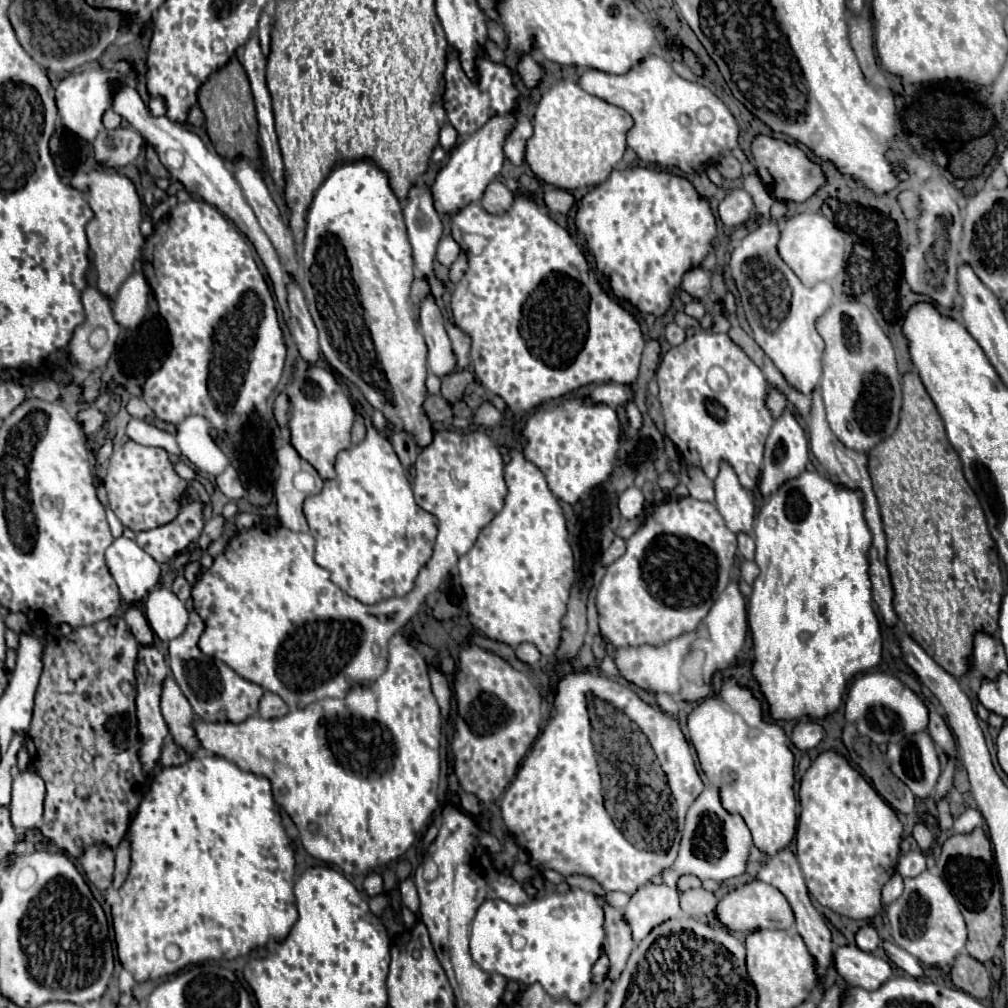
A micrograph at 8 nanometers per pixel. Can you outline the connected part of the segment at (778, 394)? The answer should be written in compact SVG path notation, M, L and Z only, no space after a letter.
M767 383L767 399L765 399L765 407L769 409L769 413L773 415L773 419L781 417L787 409L787 395L777 387L777 385L771 385Z

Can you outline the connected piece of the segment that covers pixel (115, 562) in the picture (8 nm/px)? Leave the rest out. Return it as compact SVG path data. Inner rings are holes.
M119 537L105 551L105 563L125 603L137 605L159 581L159 563L135 541Z

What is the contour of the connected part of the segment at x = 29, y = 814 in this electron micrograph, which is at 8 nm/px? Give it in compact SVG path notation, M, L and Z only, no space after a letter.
M33 771L15 773L13 777L13 793L9 805L11 825L15 829L37 829L41 825L43 815L43 799L45 799L45 783Z

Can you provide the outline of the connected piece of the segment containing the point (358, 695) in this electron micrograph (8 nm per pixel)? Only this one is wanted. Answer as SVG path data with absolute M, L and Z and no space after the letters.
M401 633L393 635L393 639L389 641L389 663L387 663L387 671L381 675L381 679L377 679L377 683L373 683L373 687L353 687L343 699L321 699L315 701L303 709L297 709L293 713L287 713L281 719L261 719L261 717L249 717L243 723L207 723L207 721L195 721L195 731L197 737L201 741L203 749L213 751L219 757L225 757L227 761L235 763L239 769L247 771L247 773L255 773L261 777L267 777L271 783L271 791L273 791L273 799L275 803L289 813L289 817L293 819L295 827L299 829L299 837L301 843L305 847L305 851L325 863L337 865L339 869L343 869L343 873L369 873L379 865L385 865L389 861L399 859L415 841L417 833L421 831L421 827L427 825L427 821L431 819L433 811L439 805L437 799L437 787L439 787L439 773L441 773L441 759L439 759L439 745L441 745L441 713L437 707L437 701L433 699L433 691L431 691L431 683L429 683L429 675L427 675L427 663L421 657L421 653L409 645L405 641L405 637Z

